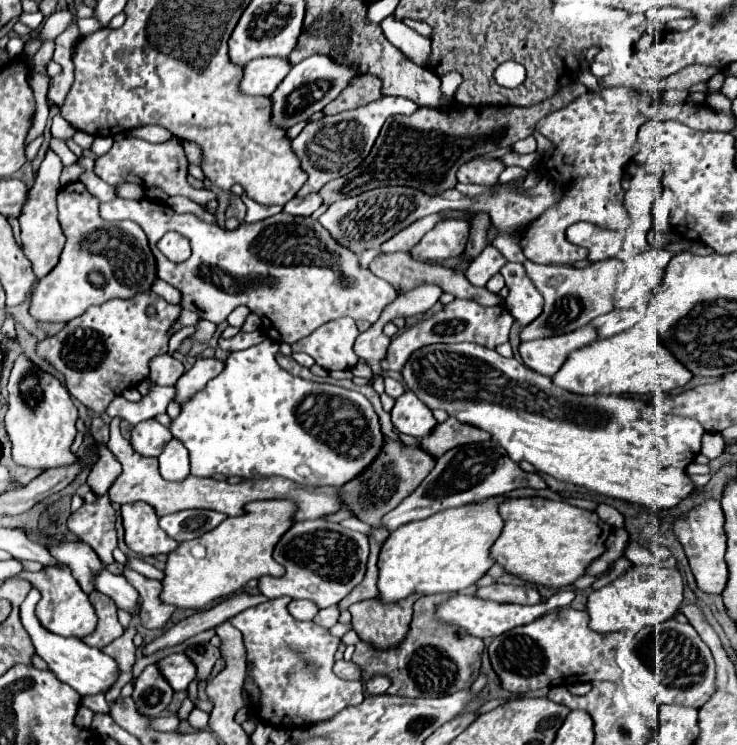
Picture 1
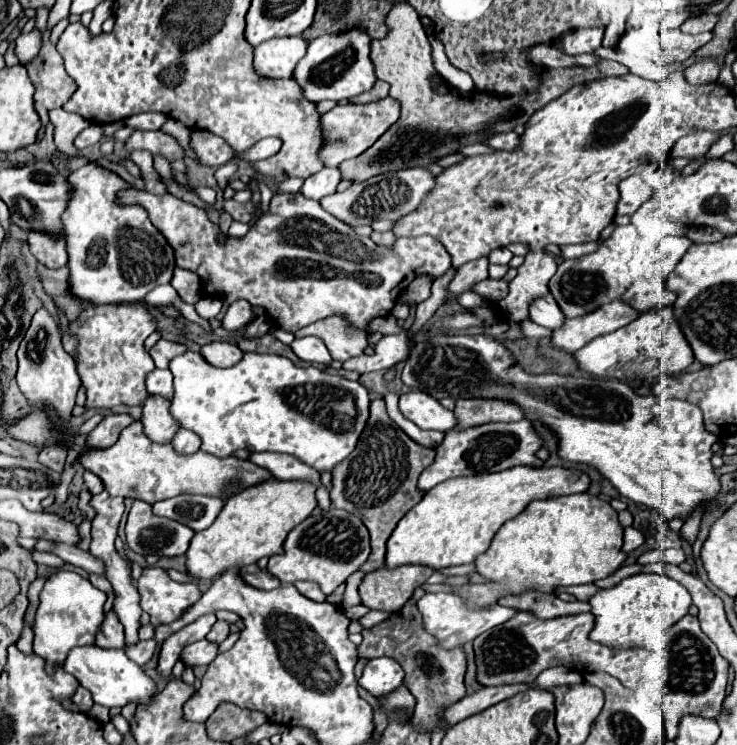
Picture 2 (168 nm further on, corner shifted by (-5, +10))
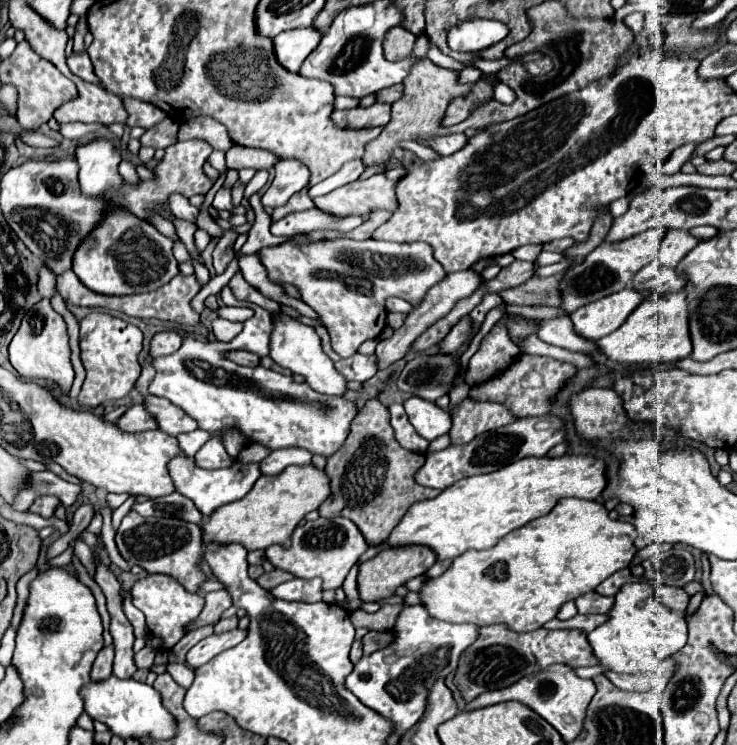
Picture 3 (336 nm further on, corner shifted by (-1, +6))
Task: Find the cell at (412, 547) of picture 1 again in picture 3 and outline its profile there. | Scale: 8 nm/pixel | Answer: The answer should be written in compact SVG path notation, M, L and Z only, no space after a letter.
M593 455L527 457L493 473L465 477L435 499L415 503L391 531L389 545L431 545L439 559L455 559L467 549L489 549L509 531L543 517L561 497L597 499L607 485L605 459Z

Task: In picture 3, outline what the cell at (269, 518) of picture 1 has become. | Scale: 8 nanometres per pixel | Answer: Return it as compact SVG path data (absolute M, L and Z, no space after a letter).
M311 463L289 465L279 475L259 477L255 489L251 489L251 493L247 493L243 501L233 501L231 505L223 505L223 509L217 509L203 525L203 539L205 543L241 543L247 547L247 551L267 549L275 543L287 547L289 537L299 521L309 511L315 511L329 495L331 487L325 469L317 469Z

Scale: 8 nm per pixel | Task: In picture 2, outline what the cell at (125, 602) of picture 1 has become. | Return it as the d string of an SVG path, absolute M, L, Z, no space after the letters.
M37 539L35 551L45 551L45 553L53 553L57 557L61 557L65 563L71 563L77 569L83 569L87 573L95 573L95 575L103 575L105 577L105 565L99 557L93 557L89 551L83 551L79 547L71 547L71 545L63 545L59 541L49 541L49 539Z

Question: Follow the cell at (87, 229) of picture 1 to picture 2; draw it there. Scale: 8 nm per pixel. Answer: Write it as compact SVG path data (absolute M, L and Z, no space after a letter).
M85 165L69 175L69 185L73 187L71 199L65 213L61 215L65 227L65 241L69 253L69 293L83 303L129 303L141 301L157 285L169 283L175 269L173 249L167 245L163 235L153 227L147 211L139 205L115 205L115 193L127 189L127 183L115 173L109 173L97 165Z

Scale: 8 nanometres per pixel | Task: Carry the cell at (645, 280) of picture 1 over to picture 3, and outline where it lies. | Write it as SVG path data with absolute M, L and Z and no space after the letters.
M669 229L663 243L661 243L657 261L661 265L675 267L697 243L699 243L699 239L695 235L691 235L689 231L685 231L685 229Z

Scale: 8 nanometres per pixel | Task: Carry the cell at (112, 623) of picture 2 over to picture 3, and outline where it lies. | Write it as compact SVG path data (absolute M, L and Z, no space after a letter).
M103 647L93 663L91 671L91 681L103 681L111 677L111 657L113 657L113 647Z

